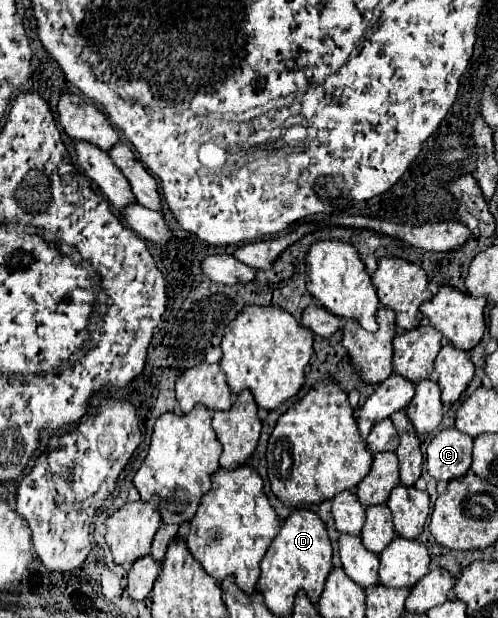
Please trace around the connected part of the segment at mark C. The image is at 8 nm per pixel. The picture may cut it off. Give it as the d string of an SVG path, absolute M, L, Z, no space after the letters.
M446 428L442 432L438 432L428 448L426 448L426 470L434 480L454 480L464 476L470 470L470 462L472 462L472 438L464 436L458 428Z

